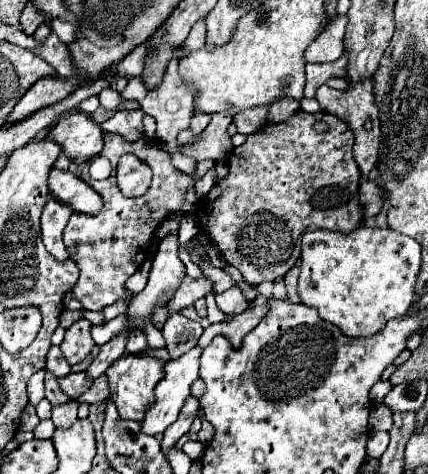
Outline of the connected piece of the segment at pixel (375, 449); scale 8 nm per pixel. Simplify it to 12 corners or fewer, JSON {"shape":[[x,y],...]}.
{"shape":[[372,432],[368,456],[380,458],[388,446],[388,432]]}

